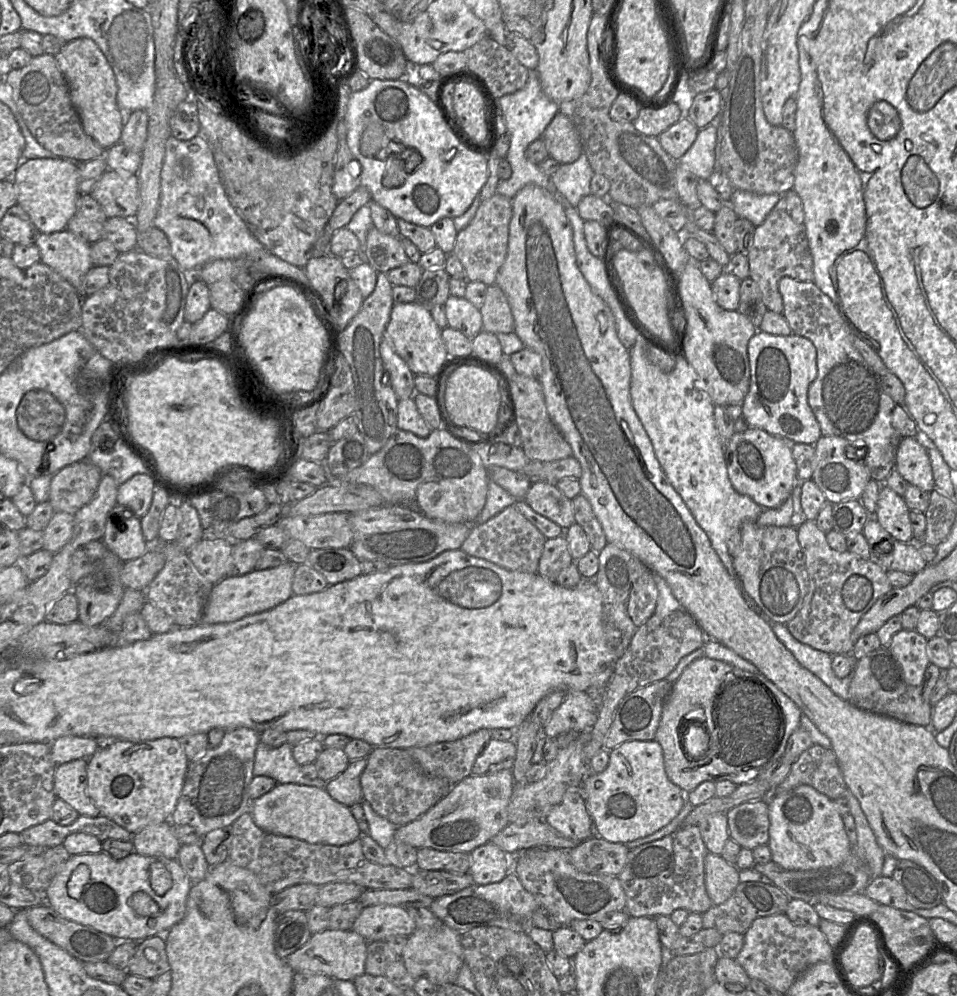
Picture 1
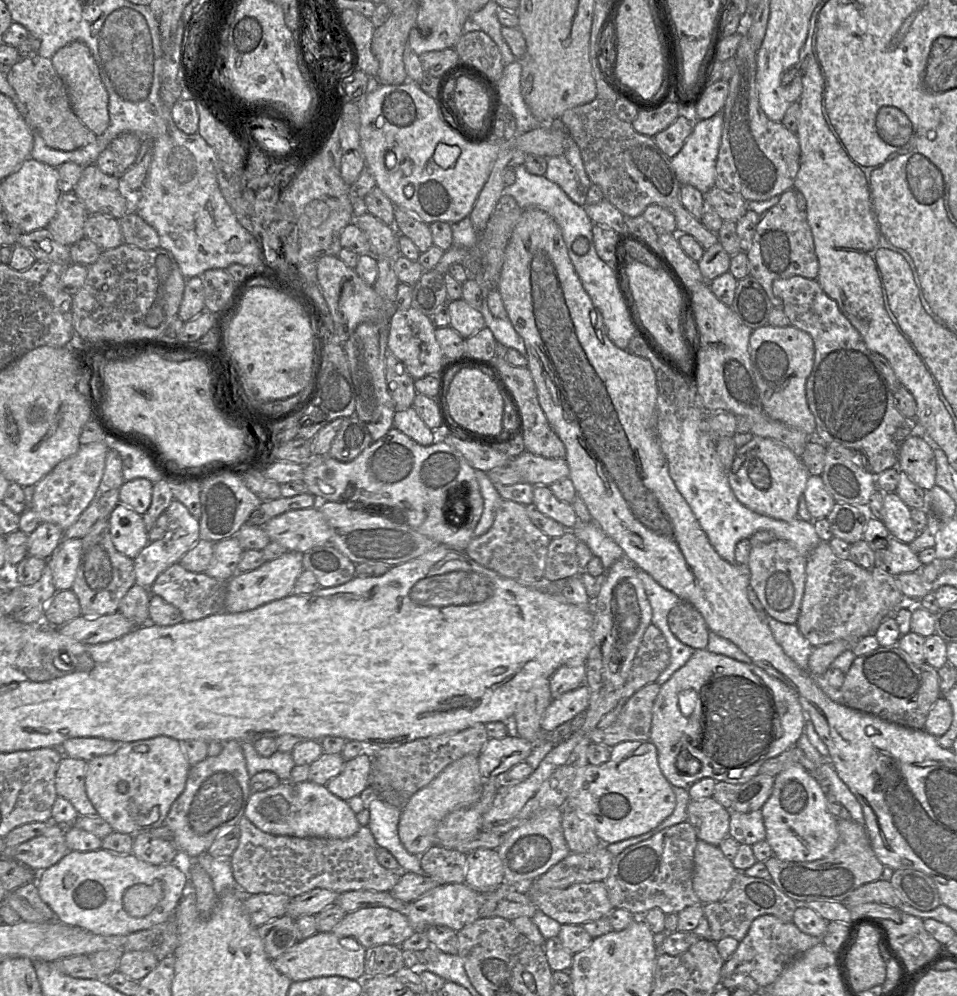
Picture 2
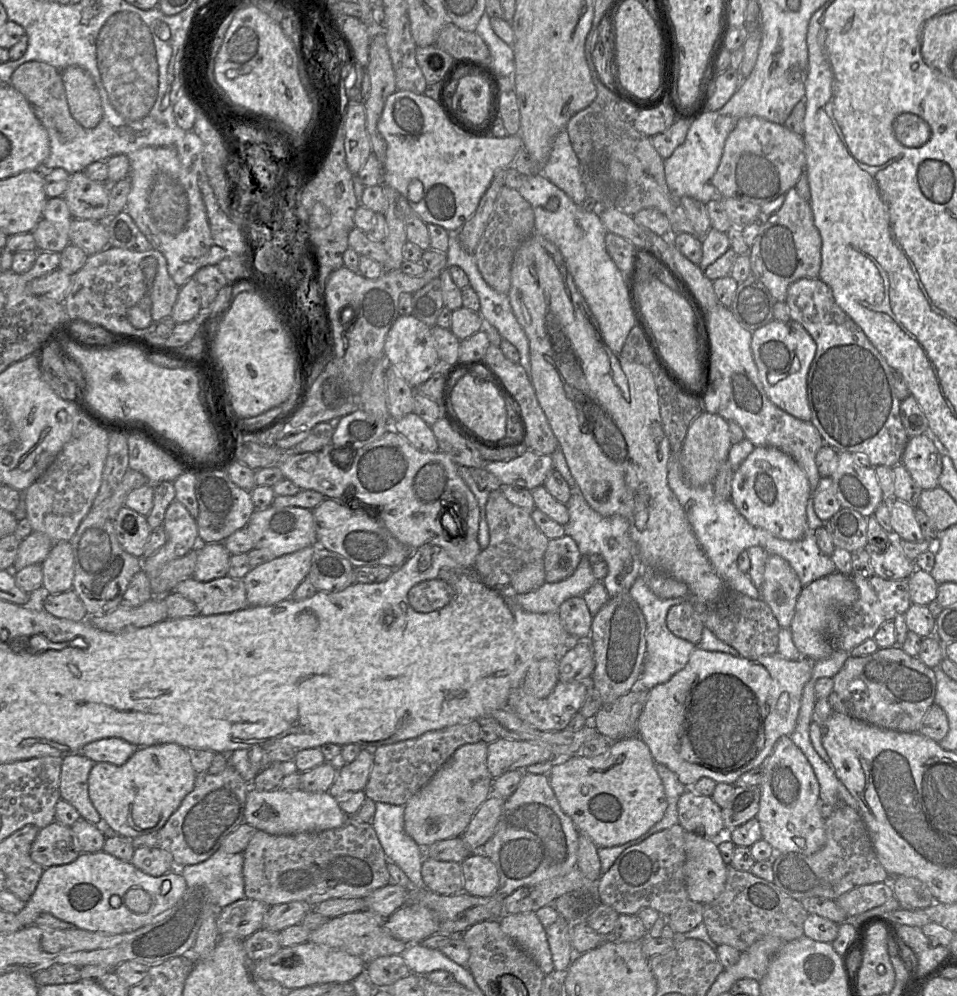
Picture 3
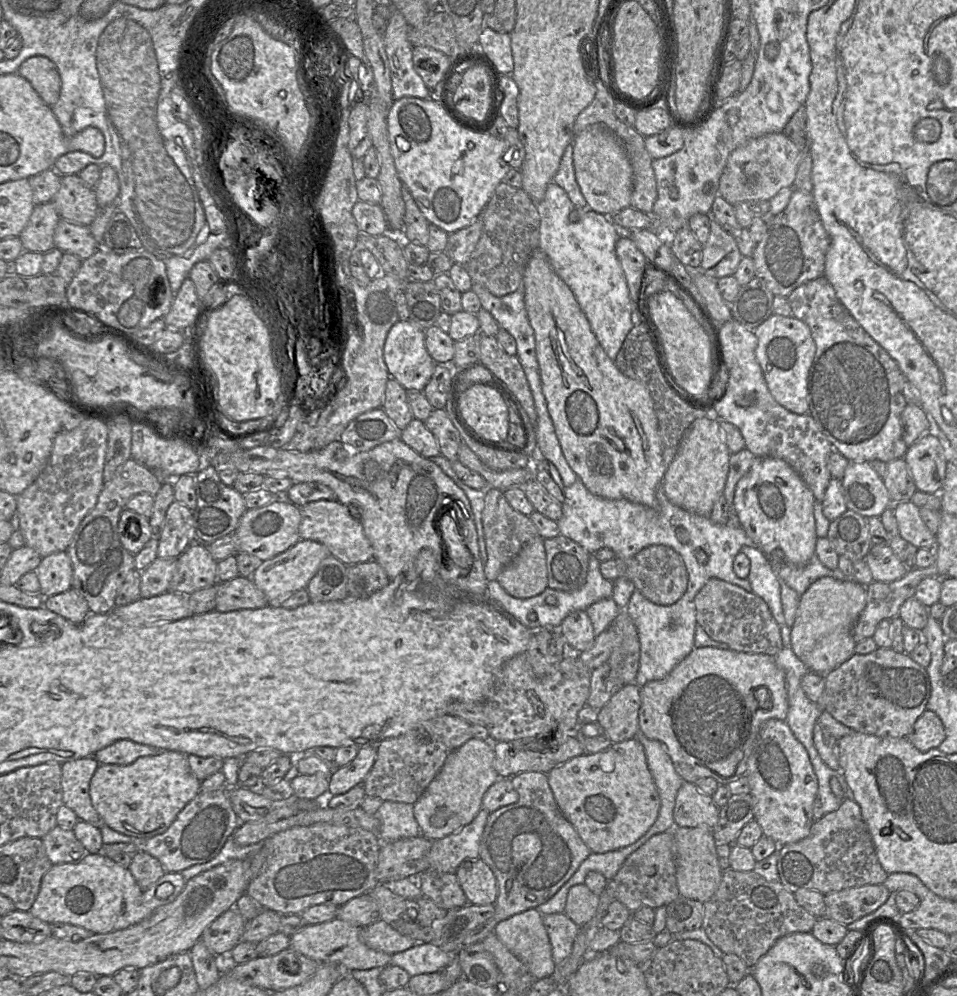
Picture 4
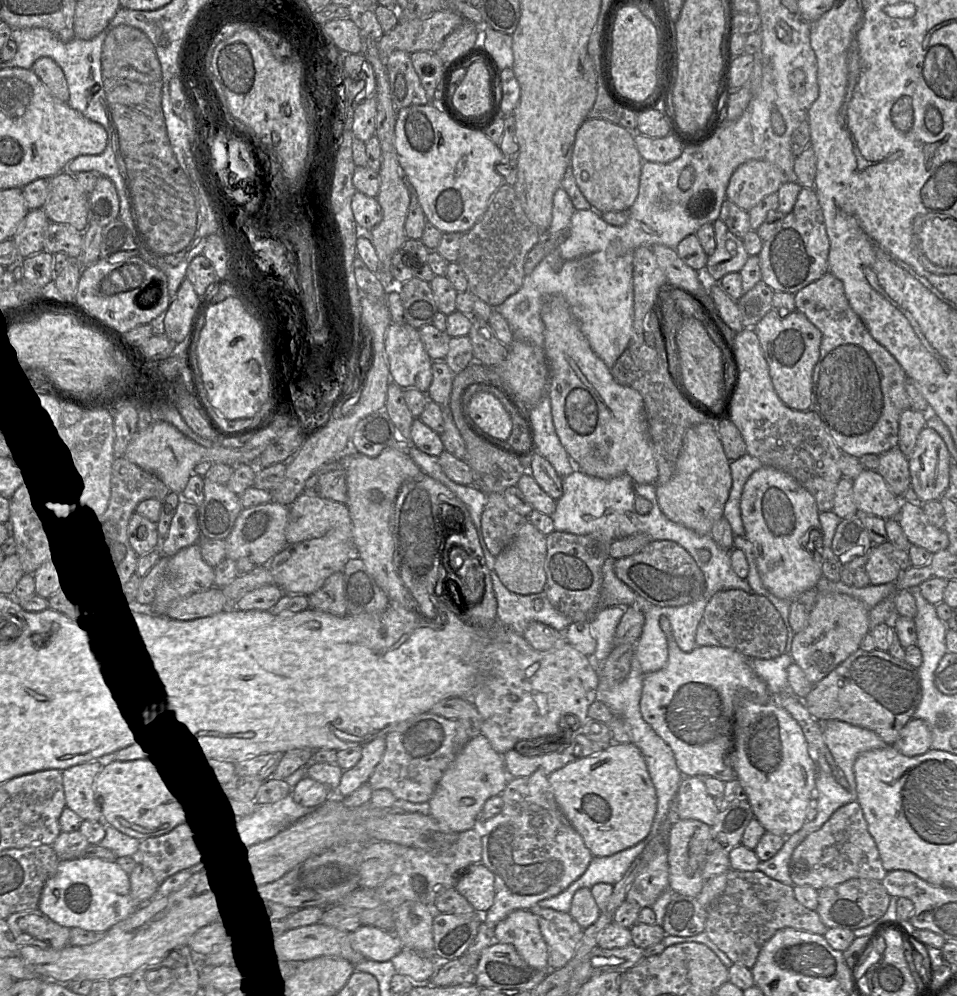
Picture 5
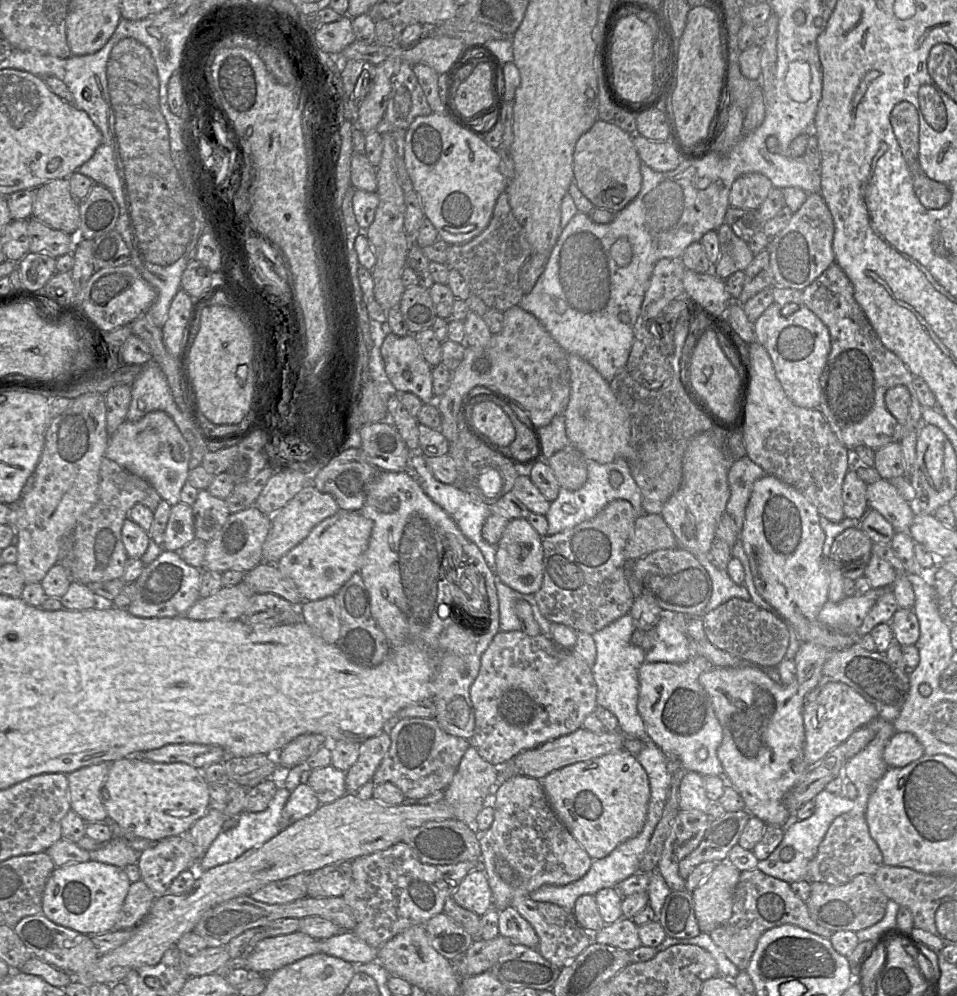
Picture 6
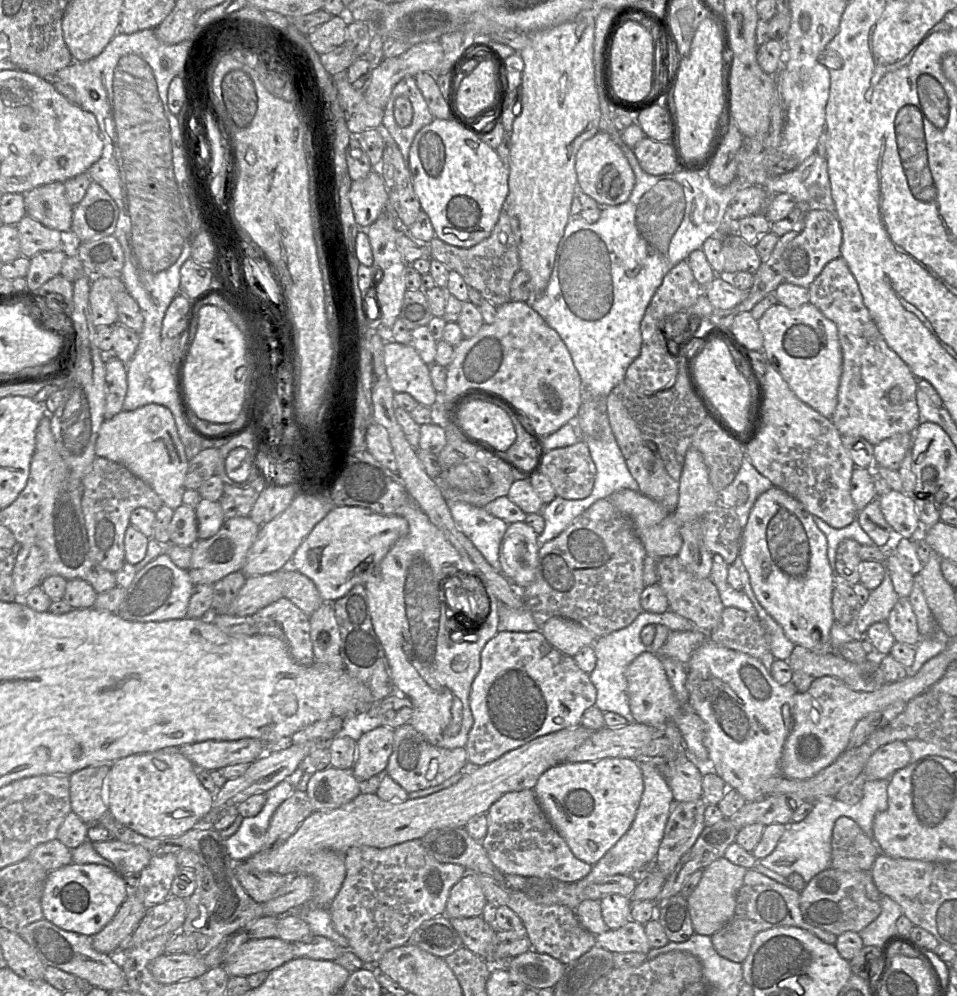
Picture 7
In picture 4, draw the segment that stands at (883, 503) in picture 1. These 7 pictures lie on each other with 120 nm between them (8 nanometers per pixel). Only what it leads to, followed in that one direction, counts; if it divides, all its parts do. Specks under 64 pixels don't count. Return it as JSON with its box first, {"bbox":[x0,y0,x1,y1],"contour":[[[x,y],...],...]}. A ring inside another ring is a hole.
{"bbox":[892,500,936,550],"contour":[[[909,500],[893,502],[892,508],[897,520],[899,535],[918,549],[934,550],[936,535],[931,533],[921,519],[919,507]]]}

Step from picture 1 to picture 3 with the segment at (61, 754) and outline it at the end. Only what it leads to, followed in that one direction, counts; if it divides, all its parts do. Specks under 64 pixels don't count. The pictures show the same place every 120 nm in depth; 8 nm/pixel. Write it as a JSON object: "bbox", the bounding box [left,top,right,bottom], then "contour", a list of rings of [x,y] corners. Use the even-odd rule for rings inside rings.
{"bbox":[81,738,139,766],"contour":[[[104,738],[85,745],[81,754],[91,759],[94,763],[107,762],[117,766],[126,763],[139,749],[120,738]]]}

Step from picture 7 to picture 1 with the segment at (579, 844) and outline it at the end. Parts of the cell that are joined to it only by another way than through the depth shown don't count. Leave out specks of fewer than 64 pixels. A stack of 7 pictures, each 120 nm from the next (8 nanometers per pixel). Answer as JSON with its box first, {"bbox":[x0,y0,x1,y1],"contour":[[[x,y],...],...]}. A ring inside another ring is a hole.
{"bbox":[580,740,687,843],"contour":[[[656,740],[626,741],[609,751],[609,763],[600,773],[590,772],[580,790],[594,824],[594,835],[627,843],[653,834],[681,811],[687,794],[672,783],[664,768],[661,745]]]}

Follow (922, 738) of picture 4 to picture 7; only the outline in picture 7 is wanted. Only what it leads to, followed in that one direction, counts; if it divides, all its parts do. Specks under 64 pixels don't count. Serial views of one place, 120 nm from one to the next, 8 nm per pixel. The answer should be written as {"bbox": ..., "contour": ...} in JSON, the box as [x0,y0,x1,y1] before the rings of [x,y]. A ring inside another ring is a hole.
{"bbox":[863,741,910,780],"contour":[[[894,741],[877,749],[868,759],[863,780],[889,779],[896,771],[910,764],[910,751],[905,742]]]}

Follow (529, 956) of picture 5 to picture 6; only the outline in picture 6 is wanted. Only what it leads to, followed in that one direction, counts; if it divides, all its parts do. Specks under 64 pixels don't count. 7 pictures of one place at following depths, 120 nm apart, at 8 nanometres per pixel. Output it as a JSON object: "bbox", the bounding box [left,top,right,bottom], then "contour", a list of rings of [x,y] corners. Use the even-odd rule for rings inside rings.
{"bbox":[498,905,539,949],"contour":[[[509,905],[504,910],[499,910],[498,929],[499,935],[510,938],[512,943],[522,944],[531,949],[537,949],[539,937],[533,926]]]}

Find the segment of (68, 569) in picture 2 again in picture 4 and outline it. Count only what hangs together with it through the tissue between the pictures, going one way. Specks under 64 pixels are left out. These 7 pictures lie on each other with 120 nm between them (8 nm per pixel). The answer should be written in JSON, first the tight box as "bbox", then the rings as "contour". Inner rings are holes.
{"bbox":[34,551,73,597],"contour":[[[67,551],[52,553],[42,558],[34,571],[39,579],[42,597],[50,597],[72,588],[73,569]]]}

